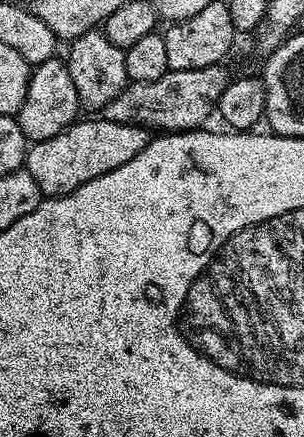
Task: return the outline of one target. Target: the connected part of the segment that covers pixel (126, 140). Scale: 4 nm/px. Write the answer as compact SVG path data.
M79 119L52 139L33 142L27 148L24 168L36 179L43 198L62 197L100 175L108 175L108 171L116 171L116 167L128 163L128 159L136 159L150 139L151 134L141 125Z

